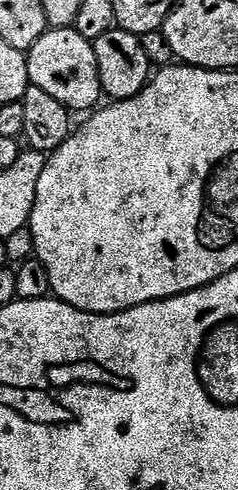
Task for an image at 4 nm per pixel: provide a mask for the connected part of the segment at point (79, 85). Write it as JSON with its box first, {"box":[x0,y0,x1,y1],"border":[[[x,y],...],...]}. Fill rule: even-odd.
{"box":[27,29,102,112],"border":[[[46,29],[44,36],[27,51],[27,57],[30,83],[43,88],[47,96],[55,96],[55,100],[59,100],[59,104],[63,104],[70,112],[92,111],[102,101],[99,64],[95,60],[93,44],[79,36],[77,29]]]}

